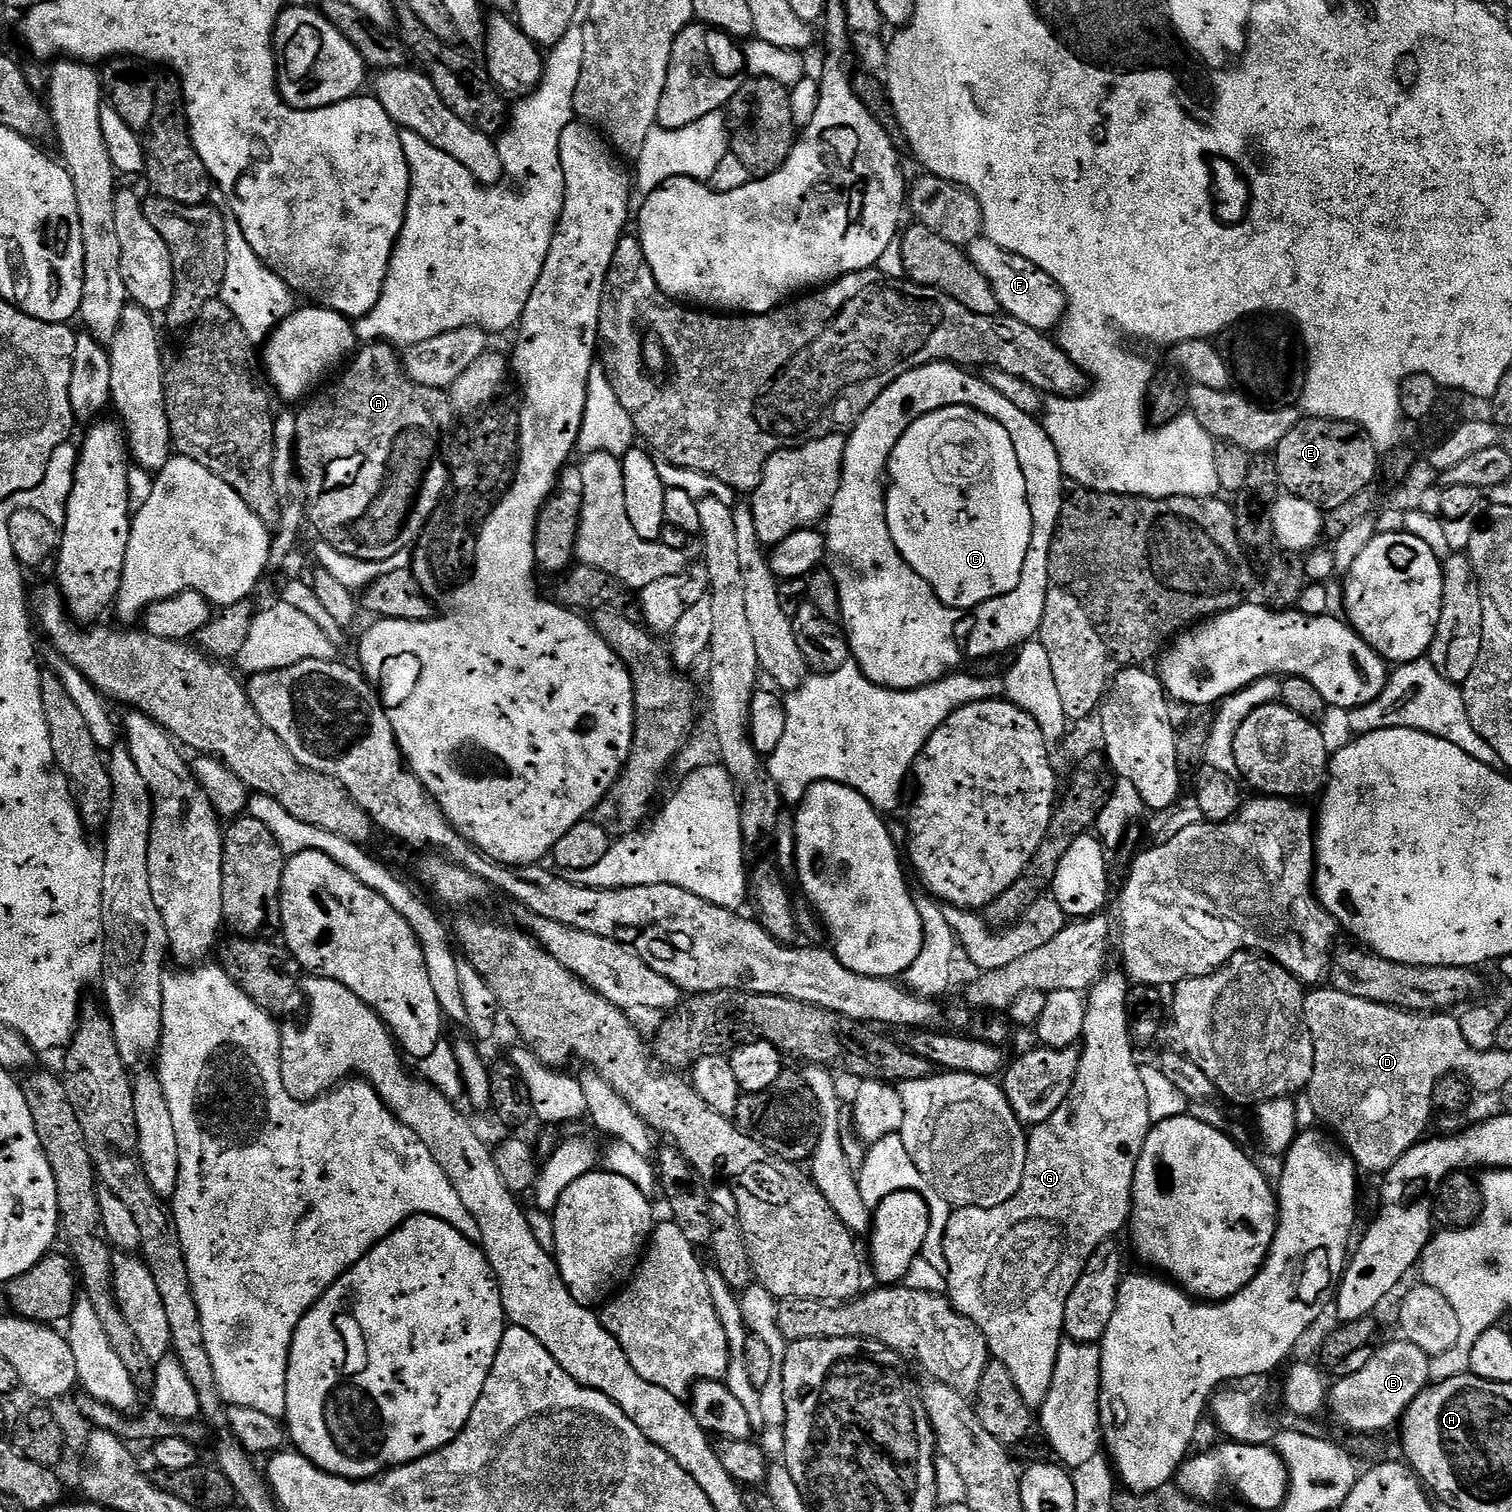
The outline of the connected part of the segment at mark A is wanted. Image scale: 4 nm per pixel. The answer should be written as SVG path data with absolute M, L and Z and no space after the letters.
M383 342L364 344L351 357L350 363L336 378L337 380L325 392L317 391L303 405L305 408L296 412L296 467L300 472L300 478L307 492L306 520L309 525L313 524L316 527L317 534L321 536L319 539L334 550L338 550L338 554L346 554L350 558L358 558L359 560L394 558L394 554L411 549L416 541L420 539L420 533L427 526L428 519L432 517L434 510L440 507L446 493L449 491L450 473L441 450L442 440L440 444L440 434L447 433L446 435L449 435L453 431L452 424L456 410L452 406L449 393L445 389L420 386L407 376L404 372L401 353L391 344Z

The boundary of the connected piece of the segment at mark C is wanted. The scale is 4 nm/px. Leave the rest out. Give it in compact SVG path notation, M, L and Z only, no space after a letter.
M936 404L936 410L928 408L928 412L912 416L896 432L896 440L892 440L888 456L884 456L884 468L880 468L880 512L884 512L884 532L888 532L892 552L932 592L932 600L944 612L976 616L984 604L996 604L996 600L1012 596L1016 588L1024 588L1024 564L1028 564L1028 552L1032 552L1032 540L1036 540L1028 476L1020 468L1012 432L1000 420L992 420L988 412L972 408L972 404Z

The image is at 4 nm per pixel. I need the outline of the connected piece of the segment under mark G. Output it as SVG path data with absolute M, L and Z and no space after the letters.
M1112 970L1105 971L1104 975L1088 989L1086 993L1086 1003L1088 1009L1086 1010L1086 1022L1084 1023L1084 1035L1082 1037L1082 1047L1080 1048L1080 1061L1078 1062L1078 1070L1076 1071L1076 1077L1072 1083L1072 1089L1070 1094L1066 1098L1066 1102L1062 1102L1062 1106L1058 1106L1058 1110L1054 1110L1054 1114L1046 1122L1035 1125L1027 1133L1028 1137L1028 1153L1026 1154L1026 1170L1024 1171L1024 1177L1022 1178L1022 1186L1014 1194L1014 1198L1010 1198L1006 1202L1002 1202L1002 1206L994 1206L993 1208L958 1208L953 1211L950 1219L943 1221L942 1228L944 1228L944 1264L946 1269L946 1275L948 1278L948 1290L947 1297L952 1301L952 1304L959 1310L966 1318L970 1318L974 1322L974 1326L978 1326L978 1330L982 1330L982 1334L986 1338L988 1343L988 1351L991 1359L1002 1362L1002 1366L1006 1366L1006 1370L1010 1370L1010 1378L1014 1378L1014 1386L1018 1386L1018 1394L1022 1394L1022 1398L1026 1398L1026 1402L1034 1410L1039 1410L1041 1406L1046 1402L1046 1394L1050 1394L1050 1382L1054 1382L1054 1366L1056 1365L1056 1359L1058 1358L1058 1350L1062 1343L1062 1337L1064 1336L1064 1315L1066 1314L1066 1298L1070 1298L1070 1290L1074 1290L1074 1286L1078 1282L1078 1278L1082 1278L1082 1274L1086 1270L1086 1262L1090 1262L1090 1258L1094 1254L1094 1250L1098 1250L1098 1246L1109 1243L1120 1231L1125 1231L1126 1225L1129 1223L1130 1215L1132 1213L1132 1186L1134 1184L1134 1170L1136 1169L1136 1163L1138 1158L1142 1154L1142 1146L1146 1142L1148 1133L1152 1131L1152 1119L1150 1118L1150 1102L1146 1102L1146 1086L1142 1086L1142 1074L1140 1073L1141 1065L1136 1064L1137 1053L1134 1051L1134 1045L1132 1042L1132 1035L1128 1032L1128 1021L1130 1019L1130 999L1128 1000L1128 988L1130 989L1130 981L1123 971Z

